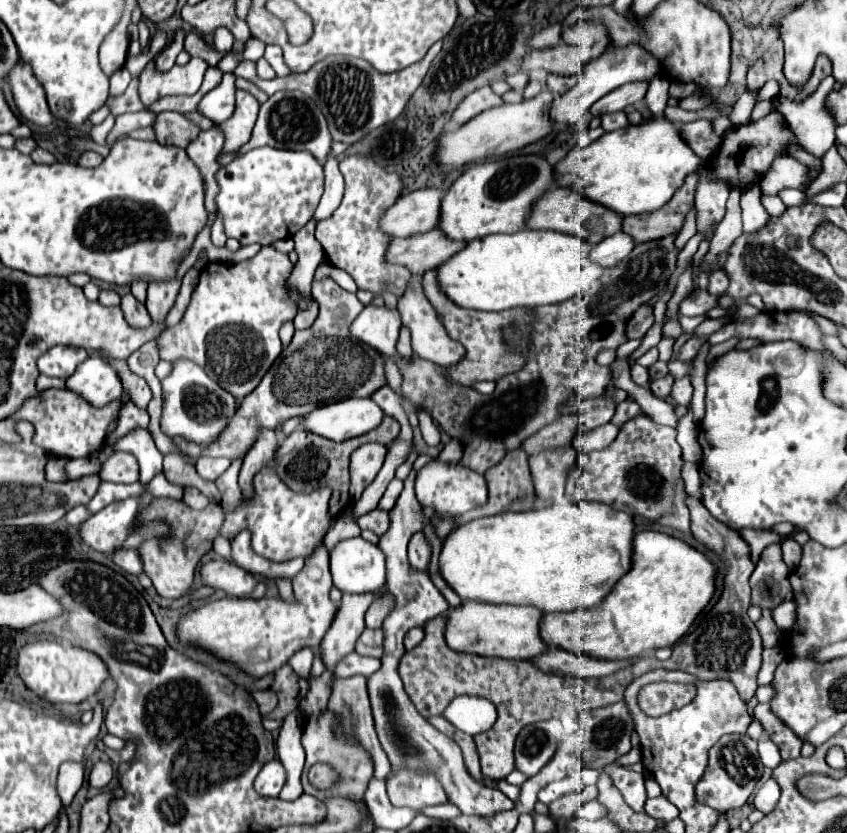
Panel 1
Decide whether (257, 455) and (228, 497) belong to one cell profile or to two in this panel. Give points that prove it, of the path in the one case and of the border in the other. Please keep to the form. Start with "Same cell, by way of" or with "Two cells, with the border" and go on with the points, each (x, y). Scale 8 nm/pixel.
Two cells, with the border (242, 456), (243, 466), (240, 470), (238, 480), (242, 494)

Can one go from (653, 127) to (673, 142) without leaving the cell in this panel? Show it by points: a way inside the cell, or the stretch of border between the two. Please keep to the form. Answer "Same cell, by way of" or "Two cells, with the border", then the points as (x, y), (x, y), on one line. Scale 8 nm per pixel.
Same cell, by way of (661, 140)

